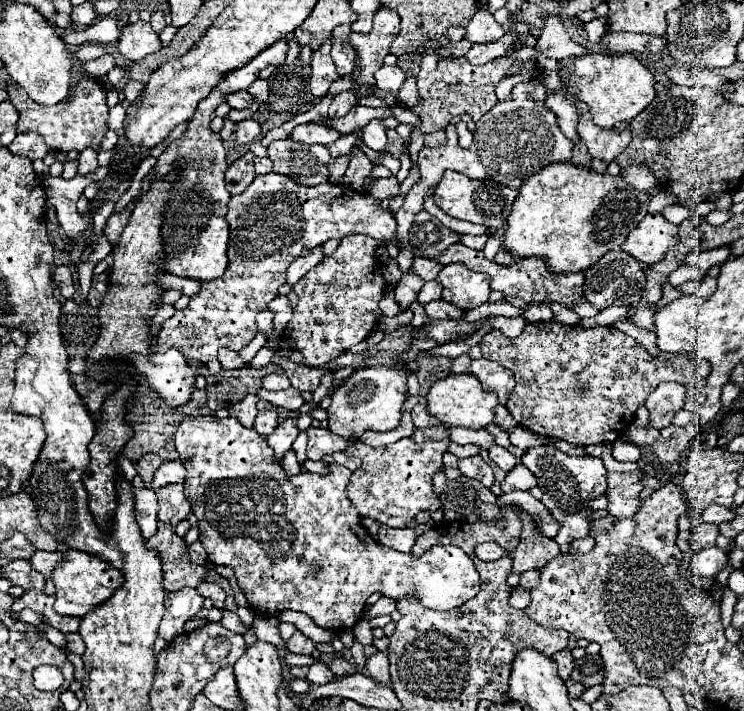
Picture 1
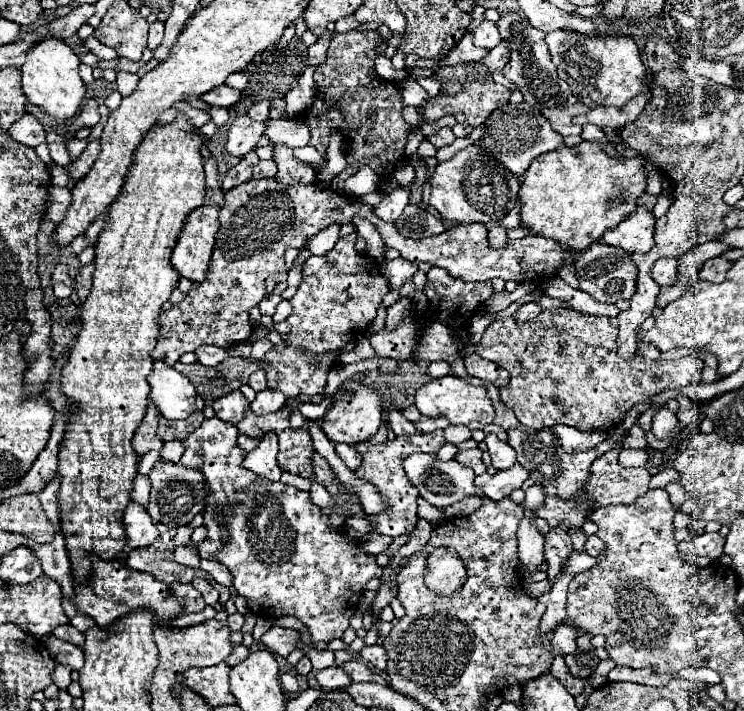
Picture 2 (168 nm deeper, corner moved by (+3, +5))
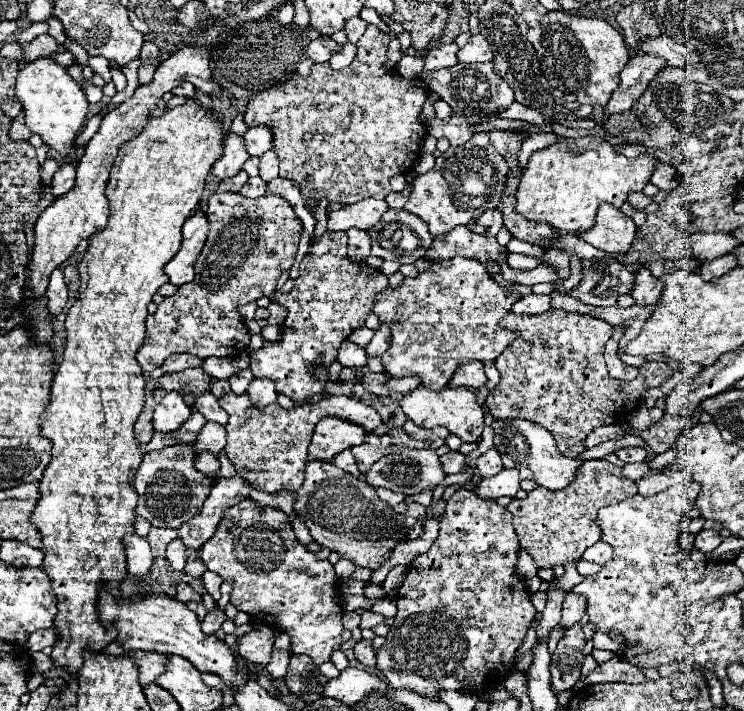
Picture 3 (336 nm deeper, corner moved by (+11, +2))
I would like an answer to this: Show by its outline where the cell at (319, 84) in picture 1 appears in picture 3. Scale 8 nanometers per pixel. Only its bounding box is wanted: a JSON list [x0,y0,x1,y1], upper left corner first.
[308,36,340,62]

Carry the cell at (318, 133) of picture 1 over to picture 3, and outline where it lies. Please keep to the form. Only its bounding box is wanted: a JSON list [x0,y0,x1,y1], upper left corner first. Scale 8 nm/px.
[244,126,272,158]

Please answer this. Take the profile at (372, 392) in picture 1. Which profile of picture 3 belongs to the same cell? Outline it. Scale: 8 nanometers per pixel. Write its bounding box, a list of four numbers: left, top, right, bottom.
[308,418,366,460]

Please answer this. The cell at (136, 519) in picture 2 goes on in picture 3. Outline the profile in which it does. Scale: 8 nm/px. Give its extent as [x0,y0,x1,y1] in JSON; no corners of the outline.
[124,532,152,576]

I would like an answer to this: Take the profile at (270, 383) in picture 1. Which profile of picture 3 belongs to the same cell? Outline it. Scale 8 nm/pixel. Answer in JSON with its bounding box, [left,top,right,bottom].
[230,370,252,394]

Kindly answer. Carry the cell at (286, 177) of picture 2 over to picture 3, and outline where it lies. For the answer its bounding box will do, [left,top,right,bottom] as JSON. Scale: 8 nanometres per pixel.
[266,178,316,258]

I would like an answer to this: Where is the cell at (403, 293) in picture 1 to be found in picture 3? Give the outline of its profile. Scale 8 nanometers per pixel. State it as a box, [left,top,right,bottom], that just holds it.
[366,324,390,356]

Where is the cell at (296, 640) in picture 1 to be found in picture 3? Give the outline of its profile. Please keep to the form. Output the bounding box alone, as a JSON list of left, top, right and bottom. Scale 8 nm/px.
[240,624,274,664]

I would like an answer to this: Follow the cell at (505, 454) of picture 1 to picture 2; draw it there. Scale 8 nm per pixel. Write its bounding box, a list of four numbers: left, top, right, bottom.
[486,435,516,471]

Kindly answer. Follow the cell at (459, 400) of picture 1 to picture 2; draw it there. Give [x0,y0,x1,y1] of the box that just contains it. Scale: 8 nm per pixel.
[416,375,494,431]

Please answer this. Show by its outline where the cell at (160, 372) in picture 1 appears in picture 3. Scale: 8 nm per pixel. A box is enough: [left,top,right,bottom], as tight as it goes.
[154,392,190,432]

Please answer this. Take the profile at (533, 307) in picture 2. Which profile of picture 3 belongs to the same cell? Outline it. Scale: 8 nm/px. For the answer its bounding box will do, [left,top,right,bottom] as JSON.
[512,296,550,316]

